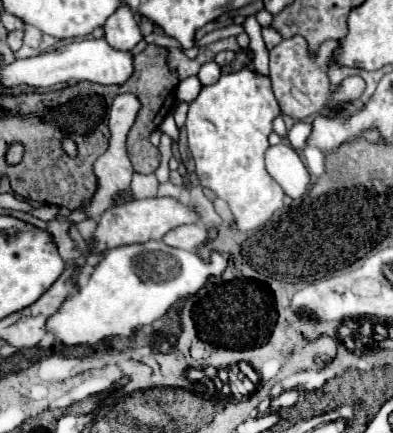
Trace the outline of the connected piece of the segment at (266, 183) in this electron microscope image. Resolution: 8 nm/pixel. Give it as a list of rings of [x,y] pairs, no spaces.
[[[241,69],[237,73],[221,75],[215,85],[203,87],[199,97],[189,105],[187,113],[187,135],[189,135],[189,149],[195,159],[195,173],[203,187],[211,189],[219,199],[229,203],[229,209],[235,215],[235,223],[239,231],[253,231],[261,225],[271,221],[272,216],[281,214],[286,209],[283,204],[285,193],[281,185],[267,173],[263,155],[269,147],[269,133],[273,131],[273,119],[279,115],[277,99],[273,95],[269,77],[261,77],[249,69]]]

